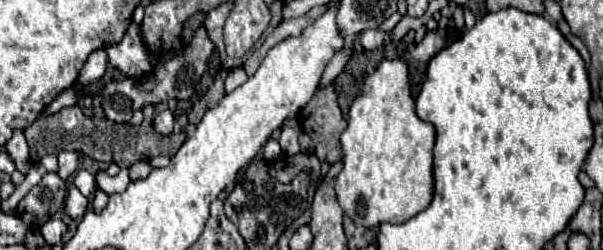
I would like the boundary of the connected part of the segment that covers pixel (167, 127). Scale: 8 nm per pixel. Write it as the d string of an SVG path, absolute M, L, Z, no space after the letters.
M162 110L154 116L154 128L160 132L160 134L170 134L172 128L174 128L174 116L170 110Z

